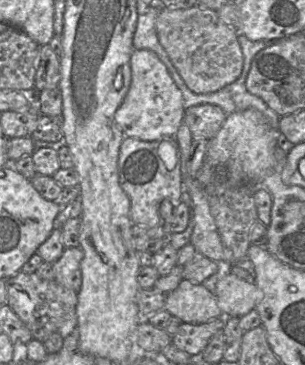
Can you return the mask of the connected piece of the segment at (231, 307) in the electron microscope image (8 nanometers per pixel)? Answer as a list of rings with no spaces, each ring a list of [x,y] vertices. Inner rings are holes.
[[[228,270],[216,284],[215,297],[224,317],[241,317],[256,308],[262,294],[255,283],[242,280]]]

